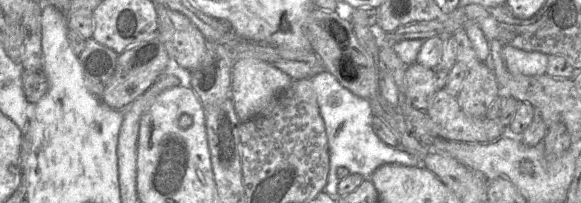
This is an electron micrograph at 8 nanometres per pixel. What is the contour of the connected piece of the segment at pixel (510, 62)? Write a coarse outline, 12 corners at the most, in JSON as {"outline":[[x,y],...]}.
{"outline":[[504,45],[511,74],[546,73],[549,55]]}

